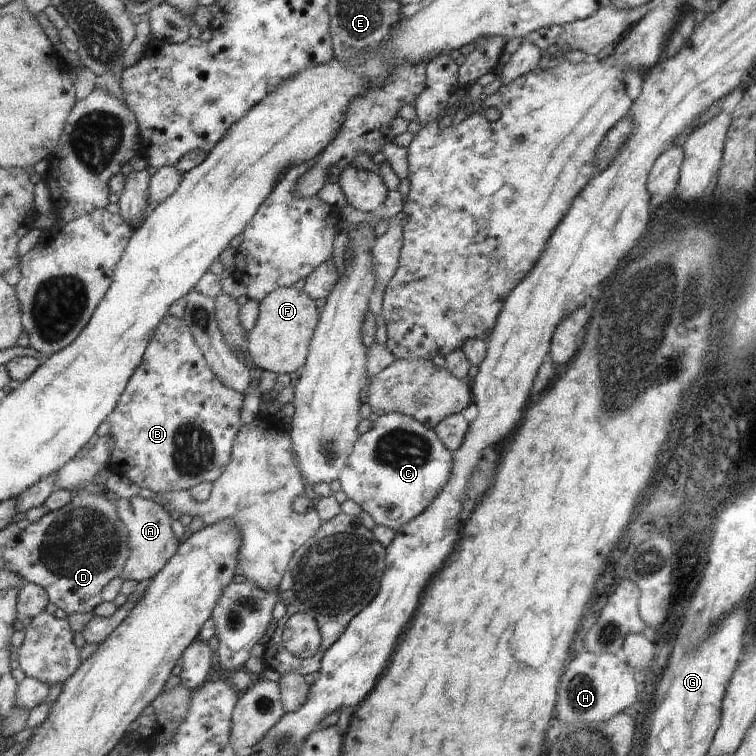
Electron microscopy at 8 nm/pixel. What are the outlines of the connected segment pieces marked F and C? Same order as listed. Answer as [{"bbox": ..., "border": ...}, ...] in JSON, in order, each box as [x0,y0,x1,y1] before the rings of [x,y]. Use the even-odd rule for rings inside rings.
[{"bbox":[247,288,320,374],"border":[[[281,288],[268,294],[260,302],[257,326],[248,334],[250,339],[247,350],[251,356],[249,364],[277,374],[293,374],[303,368],[320,316],[315,300],[303,289]]]},{"bbox":[338,414,453,532],"border":[[[388,414],[380,416],[371,430],[361,436],[338,480],[347,497],[368,512],[377,525],[399,532],[433,504],[433,500],[447,486],[452,470],[453,453],[445,446],[435,429],[427,428],[418,420],[404,414]]]}]

